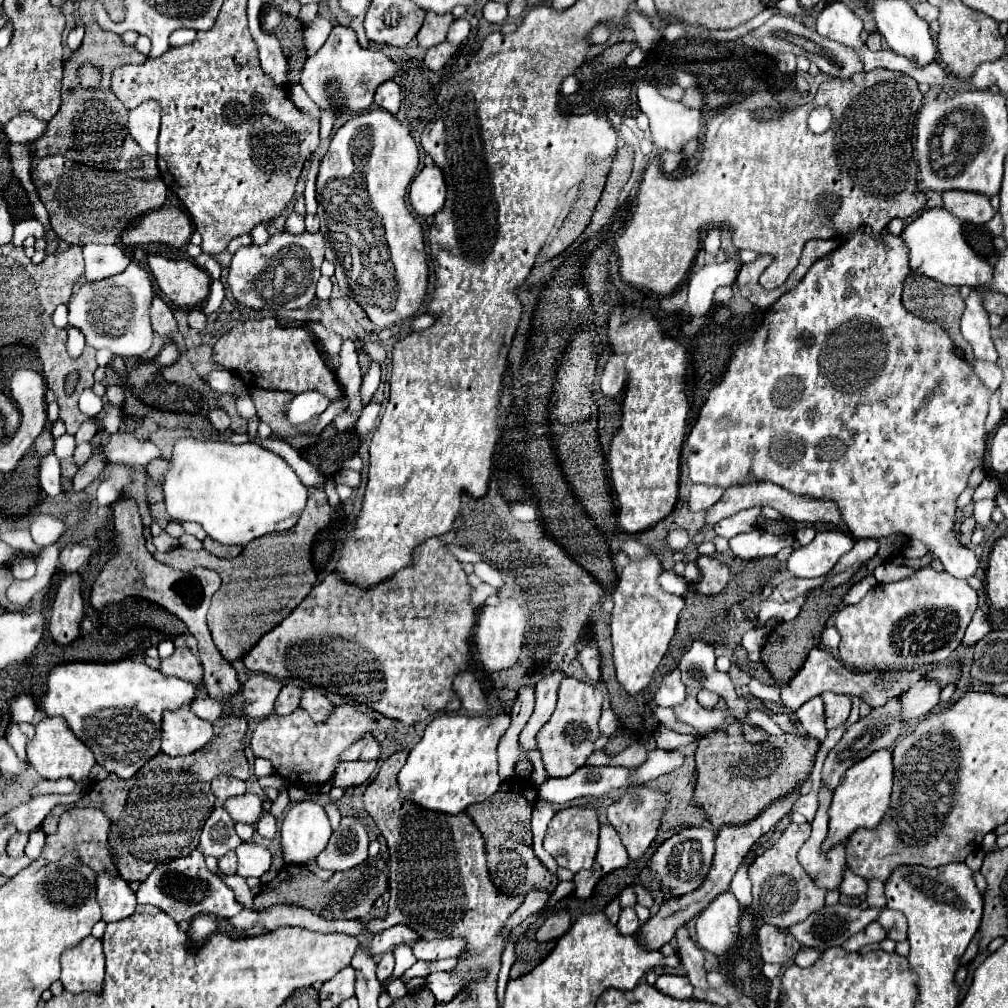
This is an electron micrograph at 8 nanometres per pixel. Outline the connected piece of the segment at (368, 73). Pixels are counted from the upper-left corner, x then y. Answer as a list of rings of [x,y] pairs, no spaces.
[[[335,26],[323,48],[307,58],[301,72],[301,86],[307,96],[321,108],[337,114],[361,114],[371,108],[373,94],[379,84],[391,80],[397,74],[397,66],[381,50],[361,48],[351,28]]]

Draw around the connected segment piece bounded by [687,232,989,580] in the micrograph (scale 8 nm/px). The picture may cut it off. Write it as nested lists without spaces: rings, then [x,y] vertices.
[[[855,232],[851,240],[841,244],[829,256],[817,260],[809,268],[805,278],[793,290],[783,294],[771,308],[762,313],[761,319],[765,320],[757,326],[753,336],[733,348],[733,356],[727,364],[727,370],[721,382],[715,384],[713,390],[709,392],[707,400],[701,406],[699,418],[687,438],[689,478],[695,484],[729,488],[729,486],[741,484],[745,476],[753,474],[755,478],[763,482],[779,484],[793,494],[801,494],[801,496],[805,494],[813,498],[831,498],[833,502],[839,504],[841,514],[843,514],[843,524],[849,528],[849,532],[857,540],[881,538],[881,536],[891,536],[891,534],[903,534],[907,538],[921,540],[941,560],[941,564],[951,576],[967,580],[975,576],[979,568],[979,558],[975,556],[973,550],[963,548],[959,544],[957,534],[953,534],[953,538],[947,538],[947,534],[953,530],[953,524],[955,524],[955,500],[965,490],[969,472],[983,458],[983,434],[985,434],[985,418],[989,410],[989,392],[983,386],[983,382],[977,380],[973,368],[953,352],[953,342],[939,324],[917,318],[915,314],[903,308],[901,290],[903,290],[903,282],[907,274],[909,274],[909,266],[907,266],[905,242],[901,240],[901,236],[893,236],[887,232],[877,234],[877,236]]]

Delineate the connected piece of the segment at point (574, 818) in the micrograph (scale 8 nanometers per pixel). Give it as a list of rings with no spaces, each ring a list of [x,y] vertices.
[[[561,806],[549,822],[549,830],[545,834],[545,850],[555,858],[561,868],[569,868],[577,874],[583,868],[591,868],[597,854],[599,842],[599,814],[595,808],[585,806]]]

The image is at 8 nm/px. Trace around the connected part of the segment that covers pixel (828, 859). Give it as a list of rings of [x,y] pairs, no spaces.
[[[821,786],[819,810],[817,810],[817,816],[813,822],[813,832],[797,854],[805,872],[811,878],[815,878],[815,882],[825,890],[833,890],[837,886],[837,882],[843,876],[841,864],[845,864],[845,848],[843,846],[831,848],[827,854],[821,854],[821,842],[825,840],[825,832],[827,832],[827,808],[829,808],[829,804],[831,804],[831,792],[825,786]]]

